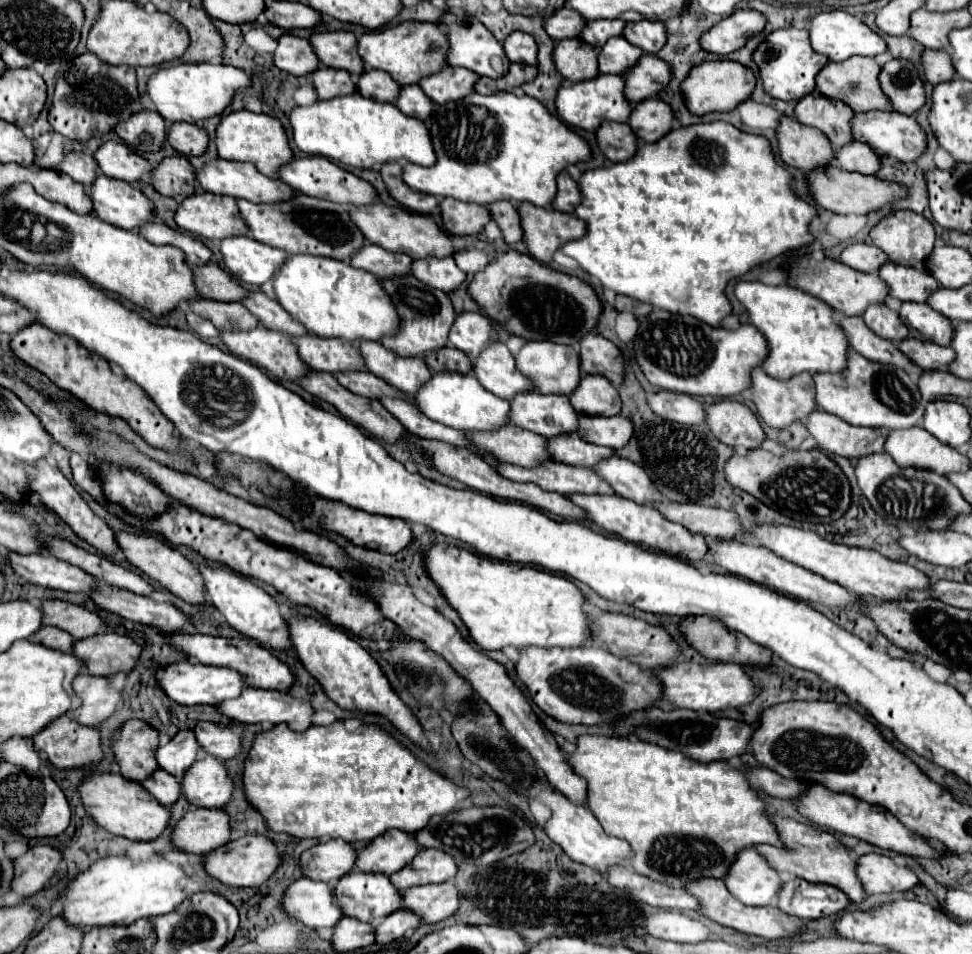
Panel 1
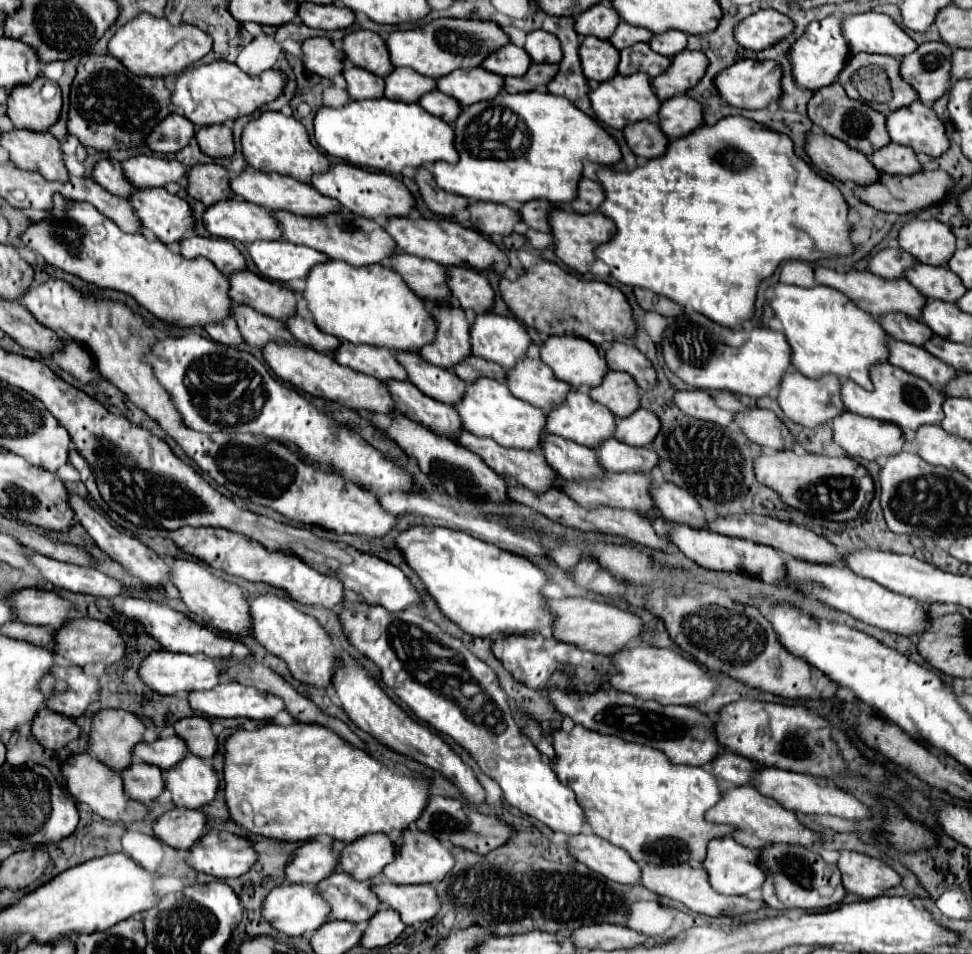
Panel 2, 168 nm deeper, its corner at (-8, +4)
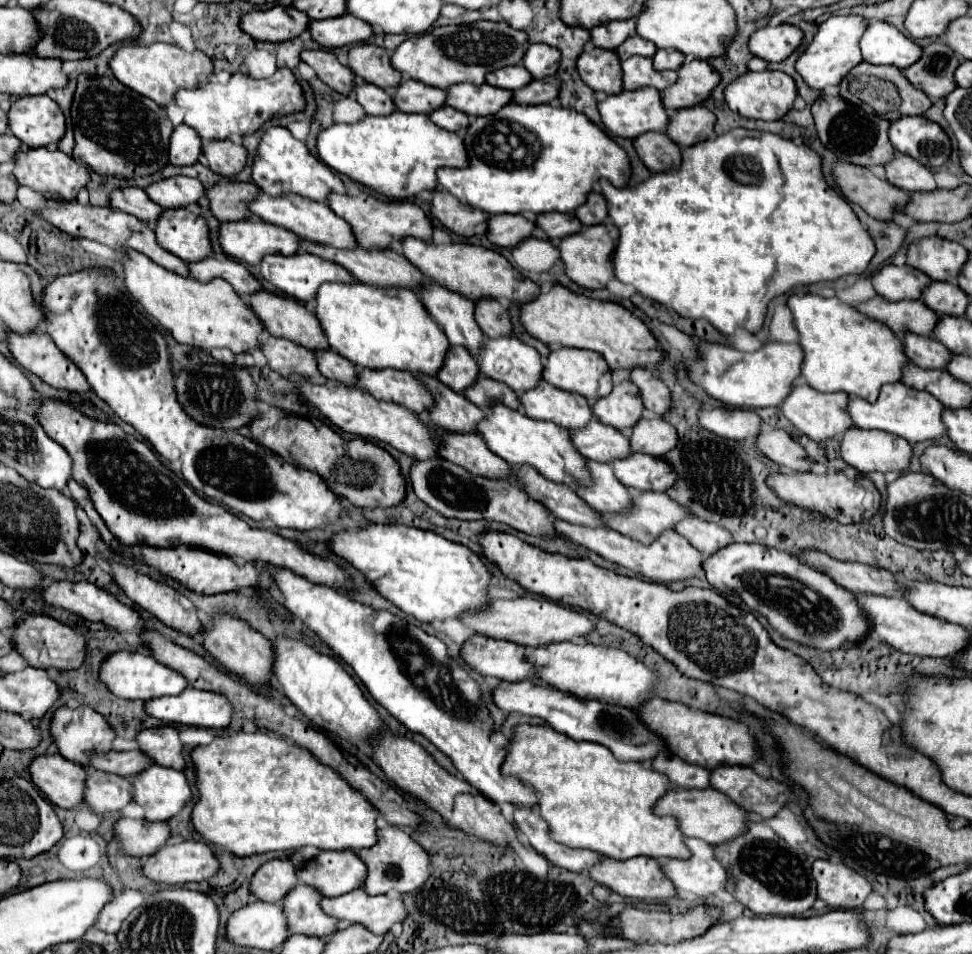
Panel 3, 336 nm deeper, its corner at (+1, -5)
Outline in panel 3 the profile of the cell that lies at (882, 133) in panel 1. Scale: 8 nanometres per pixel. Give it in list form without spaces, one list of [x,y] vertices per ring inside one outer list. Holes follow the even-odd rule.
[[[901,117],[889,127],[889,141],[895,151],[911,155],[925,167],[941,167],[951,153],[945,131],[925,117]]]

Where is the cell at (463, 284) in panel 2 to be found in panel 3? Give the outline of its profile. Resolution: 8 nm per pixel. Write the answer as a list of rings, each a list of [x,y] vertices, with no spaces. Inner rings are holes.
[[[483,297],[483,299],[475,299],[473,305],[475,305],[475,321],[487,337],[511,335],[509,313],[505,307],[499,305],[497,299]]]

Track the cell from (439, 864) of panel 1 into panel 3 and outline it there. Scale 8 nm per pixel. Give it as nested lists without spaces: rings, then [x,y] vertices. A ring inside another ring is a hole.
[[[399,827],[379,829],[379,843],[375,843],[369,849],[361,849],[359,857],[367,865],[367,879],[363,889],[369,895],[379,895],[389,891],[411,893],[417,887],[421,887],[425,879],[429,879],[429,853],[423,847],[419,847],[419,843],[405,829]],[[393,871],[397,871],[397,875],[393,875]]]

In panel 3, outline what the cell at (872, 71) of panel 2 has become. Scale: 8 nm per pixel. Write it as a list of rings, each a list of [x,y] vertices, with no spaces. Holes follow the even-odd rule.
[[[861,61],[841,83],[841,97],[855,103],[865,103],[879,115],[887,115],[889,121],[895,121],[905,115],[923,115],[929,107],[931,101],[923,91],[915,91],[915,87],[909,87],[909,81],[905,81],[903,73],[893,67],[893,65],[871,65]],[[915,97],[917,97],[917,107],[915,107]]]

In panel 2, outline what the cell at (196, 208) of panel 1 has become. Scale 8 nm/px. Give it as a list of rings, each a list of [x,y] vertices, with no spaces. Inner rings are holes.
[[[222,200],[214,206],[210,206],[204,214],[204,226],[212,236],[226,238],[226,240],[238,240],[242,244],[252,244],[256,240],[280,240],[282,230],[278,226],[278,220],[274,214],[262,206],[250,204],[246,200]]]

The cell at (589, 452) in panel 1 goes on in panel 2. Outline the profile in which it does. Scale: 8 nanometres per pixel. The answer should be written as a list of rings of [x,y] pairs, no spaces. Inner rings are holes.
[[[606,440],[596,448],[598,460],[608,472],[640,472],[648,474],[658,466],[658,454],[652,448],[636,448],[618,440]]]

